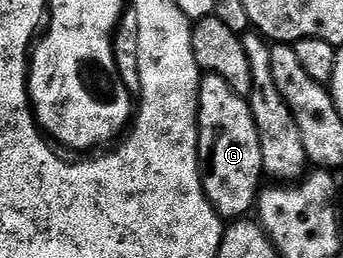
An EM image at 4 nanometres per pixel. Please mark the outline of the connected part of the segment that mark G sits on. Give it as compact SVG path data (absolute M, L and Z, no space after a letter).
M204 74L199 84L199 96L197 98L197 111L201 116L201 131L207 134L205 141L205 174L202 176L203 194L211 203L211 208L224 220L235 221L247 211L247 206L252 206L253 196L260 190L259 178L264 178L263 158L261 157L261 145L259 134L255 128L251 103L244 96L232 91L229 84L221 81L221 77Z

